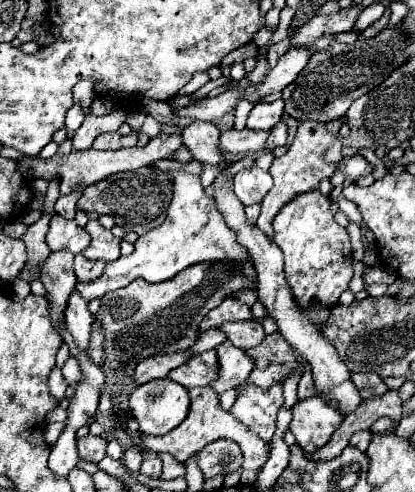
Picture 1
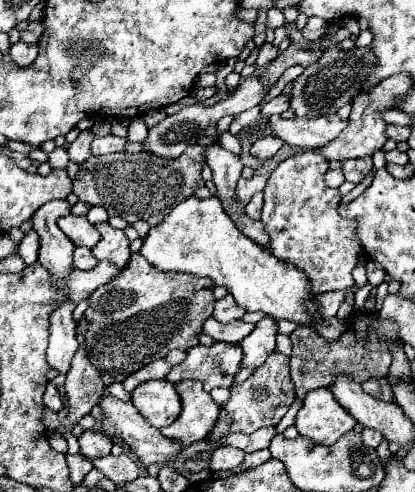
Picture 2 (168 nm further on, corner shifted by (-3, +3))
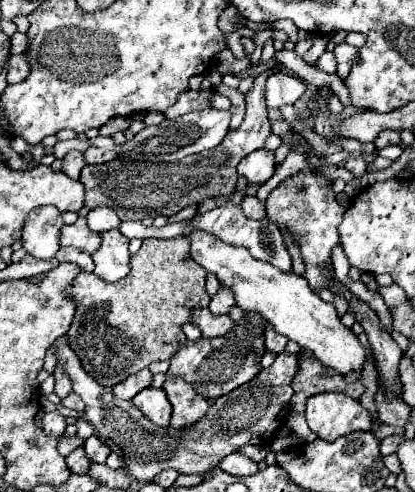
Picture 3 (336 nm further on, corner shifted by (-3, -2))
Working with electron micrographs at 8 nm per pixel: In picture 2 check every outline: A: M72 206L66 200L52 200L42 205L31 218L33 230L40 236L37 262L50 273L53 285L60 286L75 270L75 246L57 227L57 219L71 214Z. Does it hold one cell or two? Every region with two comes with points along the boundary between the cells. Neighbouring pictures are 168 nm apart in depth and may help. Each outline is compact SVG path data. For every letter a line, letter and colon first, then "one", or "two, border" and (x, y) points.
A: one

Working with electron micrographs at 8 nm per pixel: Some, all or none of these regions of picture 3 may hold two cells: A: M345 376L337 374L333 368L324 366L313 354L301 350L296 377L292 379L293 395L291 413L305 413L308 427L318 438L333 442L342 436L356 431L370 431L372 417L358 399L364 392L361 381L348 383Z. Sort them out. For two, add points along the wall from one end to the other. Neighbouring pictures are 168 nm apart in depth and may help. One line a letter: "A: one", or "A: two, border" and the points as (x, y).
A: two, border (357, 399), (342, 391), (321, 391), (314, 393), (305, 402), (305, 412)

